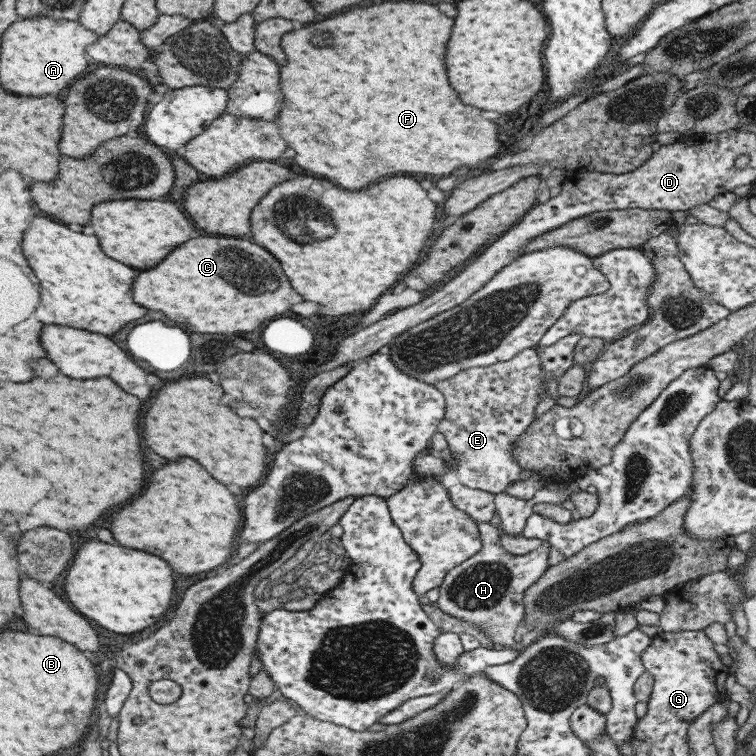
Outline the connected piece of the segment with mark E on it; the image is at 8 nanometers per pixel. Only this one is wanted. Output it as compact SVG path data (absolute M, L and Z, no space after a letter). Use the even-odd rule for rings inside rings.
M528 348L511 360L492 366L474 367L461 370L456 376L435 382L434 386L445 396L446 408L438 432L442 433L449 444L448 450L454 458L460 484L468 488L493 493L503 493L523 468L513 456L513 442L527 429L535 419L535 410L545 390L543 368L533 348Z

